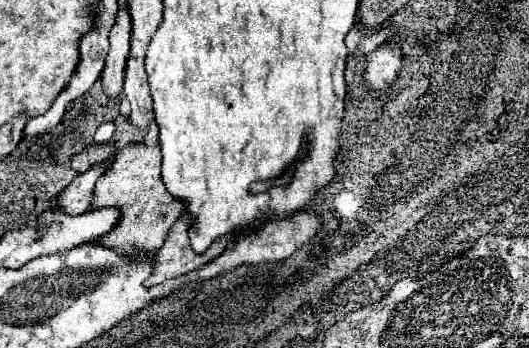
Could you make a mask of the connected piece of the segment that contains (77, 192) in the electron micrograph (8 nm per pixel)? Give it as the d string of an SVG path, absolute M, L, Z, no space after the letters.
M99 162L95 166L91 166L87 172L79 174L59 196L59 204L63 206L63 210L67 210L67 214L83 214L91 208L93 202L93 190L95 190L95 182L105 174L105 170L111 166L111 162Z

